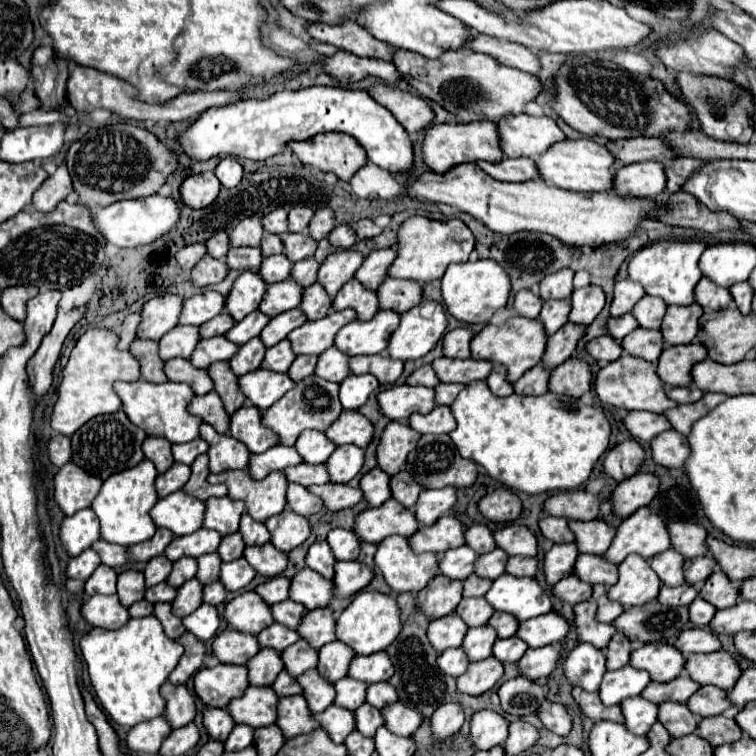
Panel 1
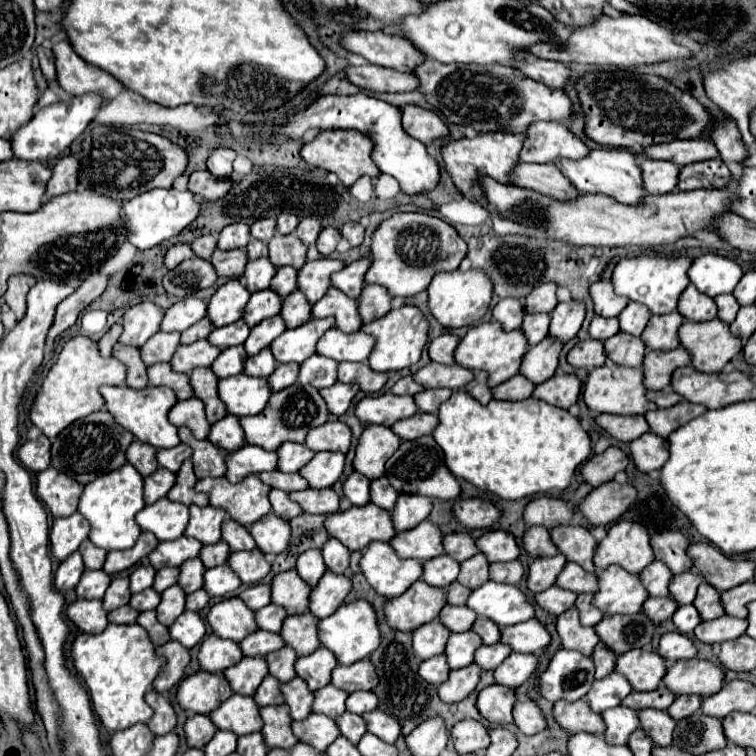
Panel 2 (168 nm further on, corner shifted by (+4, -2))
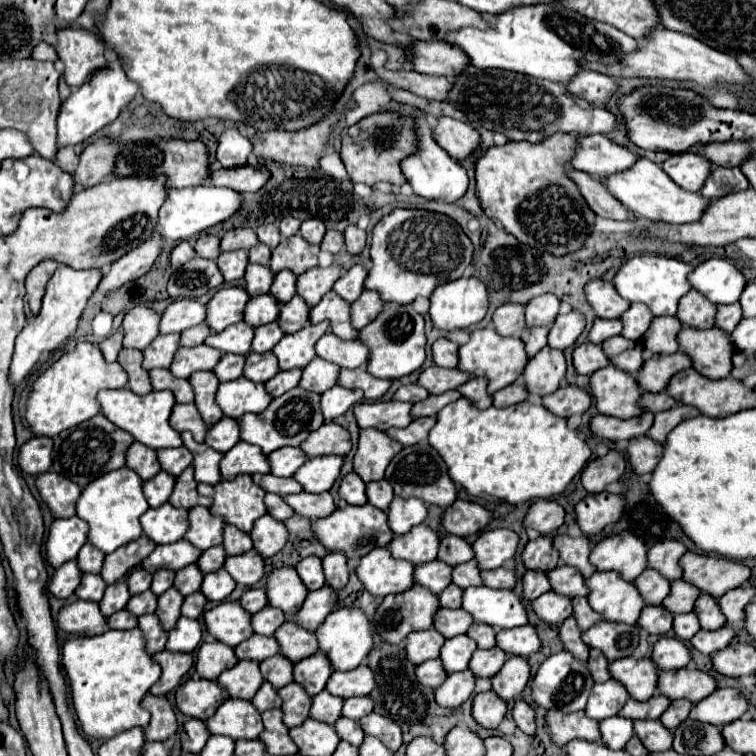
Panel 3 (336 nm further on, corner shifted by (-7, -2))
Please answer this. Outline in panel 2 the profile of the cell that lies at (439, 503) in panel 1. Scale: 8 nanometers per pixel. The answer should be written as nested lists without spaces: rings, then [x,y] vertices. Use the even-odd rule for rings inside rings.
[[[401,493],[397,497],[397,505],[391,511],[393,527],[397,531],[409,531],[415,525],[419,525],[431,513],[431,509],[433,509],[433,503],[429,497]]]

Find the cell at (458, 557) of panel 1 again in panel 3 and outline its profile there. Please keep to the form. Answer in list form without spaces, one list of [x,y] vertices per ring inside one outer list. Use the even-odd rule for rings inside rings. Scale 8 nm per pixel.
[[[436,559],[428,565],[418,565],[414,573],[414,581],[438,595],[442,589],[446,589],[452,583],[452,569],[454,569],[452,565]]]

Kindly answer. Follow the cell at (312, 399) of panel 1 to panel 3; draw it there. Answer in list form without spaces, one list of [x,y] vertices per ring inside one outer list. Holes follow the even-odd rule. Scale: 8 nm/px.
[[[300,385],[296,389],[286,391],[284,395],[280,395],[278,399],[272,399],[272,403],[268,405],[268,409],[260,415],[254,413],[246,413],[244,417],[240,417],[240,439],[252,445],[258,445],[266,455],[292,445],[298,447],[304,443],[304,439],[316,431],[320,425],[324,425],[324,415],[320,409],[320,395],[302,389]]]

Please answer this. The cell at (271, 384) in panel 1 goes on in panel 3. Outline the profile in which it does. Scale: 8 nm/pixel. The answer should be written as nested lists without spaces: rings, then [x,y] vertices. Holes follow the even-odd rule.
[[[246,377],[222,383],[216,393],[216,401],[226,417],[240,419],[244,413],[262,413],[272,397],[262,383],[254,383]]]

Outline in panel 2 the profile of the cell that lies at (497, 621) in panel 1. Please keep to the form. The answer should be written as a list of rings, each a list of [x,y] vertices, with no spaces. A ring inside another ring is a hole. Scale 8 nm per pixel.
[[[477,617],[471,631],[475,631],[481,637],[483,645],[493,645],[493,643],[499,641],[499,627],[493,621],[485,619],[485,617]]]

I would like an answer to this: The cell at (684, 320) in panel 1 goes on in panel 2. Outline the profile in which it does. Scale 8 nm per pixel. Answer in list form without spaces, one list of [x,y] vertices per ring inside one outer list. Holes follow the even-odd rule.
[[[677,311],[667,315],[651,315],[647,325],[647,335],[643,331],[641,339],[649,349],[659,349],[659,351],[677,349],[679,347],[677,331],[681,323],[683,323],[683,317]]]

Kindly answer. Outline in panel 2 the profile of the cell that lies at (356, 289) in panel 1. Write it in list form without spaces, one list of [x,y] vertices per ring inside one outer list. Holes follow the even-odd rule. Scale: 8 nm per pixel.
[[[333,287],[311,307],[311,317],[335,317],[335,327],[343,333],[355,333],[361,327],[357,301]]]

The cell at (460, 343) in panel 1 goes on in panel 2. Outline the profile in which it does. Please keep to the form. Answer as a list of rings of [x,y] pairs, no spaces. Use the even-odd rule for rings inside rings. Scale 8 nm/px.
[[[449,333],[435,337],[429,343],[429,357],[431,357],[431,361],[443,363],[443,365],[453,365],[455,363],[453,353],[455,353],[457,343],[459,343],[459,339],[455,335],[449,335]]]

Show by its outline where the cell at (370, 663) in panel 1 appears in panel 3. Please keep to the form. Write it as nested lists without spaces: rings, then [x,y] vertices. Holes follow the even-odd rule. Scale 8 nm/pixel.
[[[360,665],[358,669],[352,669],[352,671],[334,671],[326,685],[326,689],[332,695],[342,699],[370,695],[374,687],[376,687],[374,673],[368,665]]]

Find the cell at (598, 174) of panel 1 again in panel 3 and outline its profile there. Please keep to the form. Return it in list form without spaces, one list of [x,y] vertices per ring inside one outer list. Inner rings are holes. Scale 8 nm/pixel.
[[[640,157],[636,161],[636,165],[630,165],[628,169],[624,169],[620,173],[604,177],[602,183],[636,217],[644,217],[650,221],[664,221],[664,223],[676,223],[676,225],[692,223],[702,215],[702,211],[708,205],[708,199],[704,199],[702,195],[688,193],[688,191],[676,187],[676,183],[666,173],[662,173],[662,167],[652,163],[646,157]]]

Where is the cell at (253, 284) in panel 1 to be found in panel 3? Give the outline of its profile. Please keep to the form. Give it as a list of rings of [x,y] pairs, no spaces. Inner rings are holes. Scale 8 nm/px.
[[[224,287],[220,289],[206,305],[208,327],[216,331],[224,331],[228,325],[240,323],[244,319],[244,307],[250,295],[244,287]]]

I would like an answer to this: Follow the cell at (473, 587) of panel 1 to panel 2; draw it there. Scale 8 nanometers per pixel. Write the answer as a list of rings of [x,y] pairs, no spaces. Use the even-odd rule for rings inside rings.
[[[453,581],[453,585],[447,587],[447,603],[449,605],[465,605],[469,593],[471,593],[471,589],[467,589],[461,583]]]

